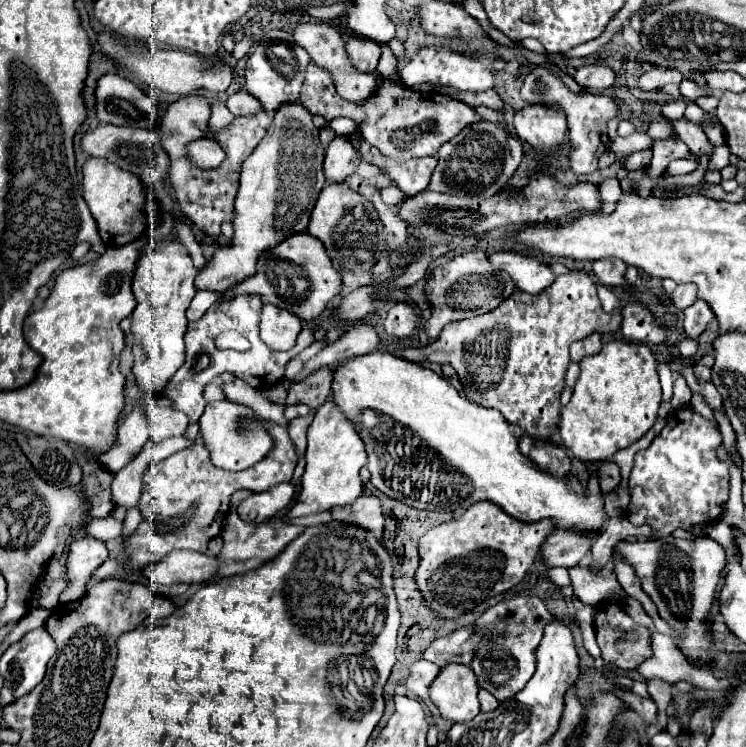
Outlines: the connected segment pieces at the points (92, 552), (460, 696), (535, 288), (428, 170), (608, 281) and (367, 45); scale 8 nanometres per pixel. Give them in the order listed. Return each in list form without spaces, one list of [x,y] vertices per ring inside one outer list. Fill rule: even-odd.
[[[90,536],[74,540],[70,544],[68,560],[66,560],[68,586],[60,594],[60,602],[74,602],[80,596],[84,596],[94,570],[102,562],[106,562],[106,558],[108,558],[108,550],[104,542]]]
[[[446,664],[444,668],[440,668],[440,674],[430,684],[430,700],[436,704],[442,718],[452,720],[452,722],[468,722],[480,712],[478,690],[480,690],[480,686],[478,686],[476,676],[472,674],[470,666]]]
[[[496,252],[490,254],[488,258],[494,268],[504,270],[512,276],[518,290],[524,290],[528,294],[538,294],[556,280],[548,264],[542,264],[530,256],[522,256],[514,252]]]
[[[412,158],[408,162],[394,162],[392,168],[386,172],[406,196],[416,196],[424,192],[430,184],[432,172],[436,168],[436,158]]]
[[[604,258],[604,260],[594,262],[594,274],[598,276],[598,280],[604,286],[612,286],[612,288],[626,286],[626,282],[622,278],[624,270],[626,270],[626,264],[616,258]]]
[[[350,38],[346,42],[348,56],[356,70],[360,72],[376,72],[378,60],[380,60],[380,46],[374,42],[364,42],[358,38]]]

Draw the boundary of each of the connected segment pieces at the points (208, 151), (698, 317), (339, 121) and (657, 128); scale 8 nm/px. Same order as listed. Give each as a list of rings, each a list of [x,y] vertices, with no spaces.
[[[200,138],[188,146],[190,158],[200,166],[200,168],[216,168],[225,158],[225,152],[219,144],[208,138]]]
[[[696,300],[690,308],[686,308],[682,312],[682,316],[684,316],[684,320],[682,320],[684,332],[690,338],[698,338],[714,320],[712,310],[710,310],[710,306],[704,300]]]
[[[334,118],[330,126],[336,130],[336,134],[352,134],[356,130],[356,124],[350,118]]]
[[[664,116],[654,118],[654,120],[650,122],[650,126],[648,126],[646,132],[648,132],[648,136],[650,136],[652,140],[666,140],[666,138],[670,138],[670,136],[674,134],[672,126],[666,122]]]

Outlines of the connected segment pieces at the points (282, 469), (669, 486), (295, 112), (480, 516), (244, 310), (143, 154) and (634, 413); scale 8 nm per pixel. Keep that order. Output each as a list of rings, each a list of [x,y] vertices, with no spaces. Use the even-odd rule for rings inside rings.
[[[266,424],[266,430],[274,440],[274,450],[268,452],[262,462],[250,466],[244,472],[228,472],[214,466],[204,444],[194,444],[182,452],[172,454],[166,460],[148,466],[144,474],[142,500],[138,504],[142,510],[142,522],[136,532],[124,542],[128,572],[136,572],[150,562],[160,560],[170,550],[186,548],[208,554],[208,540],[220,534],[222,522],[228,514],[230,496],[236,490],[250,490],[260,494],[276,484],[292,480],[294,468],[298,464],[298,454],[288,436],[288,428]]]
[[[690,406],[674,410],[662,428],[662,432],[652,440],[646,450],[636,452],[634,466],[628,476],[628,494],[630,502],[626,508],[626,518],[634,526],[648,524],[654,532],[652,538],[666,538],[676,528],[692,532],[698,524],[712,524],[724,514],[724,504],[730,494],[730,470],[728,464],[718,458],[718,448],[722,444],[722,434],[716,420],[706,420],[696,414]]]
[[[284,104],[274,112],[272,126],[242,166],[240,190],[236,196],[234,238],[228,248],[216,250],[212,260],[198,272],[194,282],[197,290],[224,294],[254,276],[258,256],[264,250],[306,230],[324,184],[324,148],[318,140],[318,128],[312,124],[312,116],[302,104]]]
[[[476,502],[458,520],[430,528],[418,540],[420,564],[414,574],[416,588],[432,612],[462,616],[480,602],[520,584],[534,564],[542,542],[552,532],[552,520],[526,524],[508,516],[492,502]]]
[[[244,294],[244,296],[234,296],[230,300],[220,300],[214,302],[208,312],[204,314],[204,318],[190,322],[188,324],[188,332],[186,332],[186,362],[182,368],[178,368],[178,372],[172,376],[172,400],[174,400],[174,408],[188,414],[190,422],[196,422],[206,406],[206,400],[202,396],[204,386],[224,374],[230,372],[236,378],[244,380],[246,384],[250,384],[252,388],[264,388],[270,376],[270,384],[278,382],[284,378],[284,368],[288,364],[290,358],[294,358],[298,352],[302,352],[304,348],[308,348],[314,342],[314,332],[308,327],[303,327],[297,336],[296,344],[292,350],[288,352],[274,352],[270,350],[258,336],[258,324],[260,324],[260,306],[264,306],[264,302],[260,300],[260,296],[256,294]],[[222,330],[236,330],[242,336],[246,336],[252,344],[250,352],[232,352],[232,350],[218,350],[214,346],[214,338],[218,332]]]
[[[98,126],[96,130],[90,130],[84,134],[82,138],[82,148],[86,154],[96,156],[96,158],[106,158],[110,162],[116,162],[120,168],[136,174],[148,188],[152,188],[156,192],[156,196],[160,198],[162,206],[166,212],[174,210],[174,202],[172,196],[168,194],[166,186],[164,186],[164,178],[168,174],[168,166],[170,166],[170,158],[166,154],[166,150],[162,148],[160,140],[158,140],[158,132],[154,130],[144,130],[144,128],[130,128],[130,126]]]
[[[612,340],[600,354],[580,362],[580,376],[572,400],[562,408],[560,438],[568,454],[582,462],[610,460],[618,450],[628,448],[656,422],[662,402],[656,358],[646,344]]]

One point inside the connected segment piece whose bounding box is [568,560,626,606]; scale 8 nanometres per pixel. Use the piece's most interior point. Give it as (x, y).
(589, 588)

